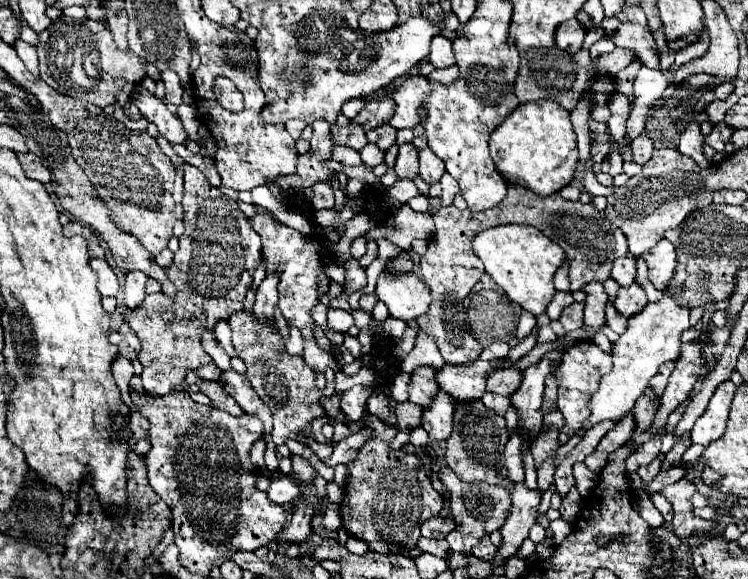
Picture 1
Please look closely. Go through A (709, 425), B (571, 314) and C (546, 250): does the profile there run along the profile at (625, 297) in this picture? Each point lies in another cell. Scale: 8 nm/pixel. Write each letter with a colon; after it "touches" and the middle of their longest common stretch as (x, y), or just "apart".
A: apart
B: apart
C: apart

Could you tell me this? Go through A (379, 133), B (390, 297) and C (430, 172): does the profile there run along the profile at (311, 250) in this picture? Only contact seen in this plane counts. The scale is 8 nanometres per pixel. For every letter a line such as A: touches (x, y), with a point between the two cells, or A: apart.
A: apart
B: apart
C: apart

